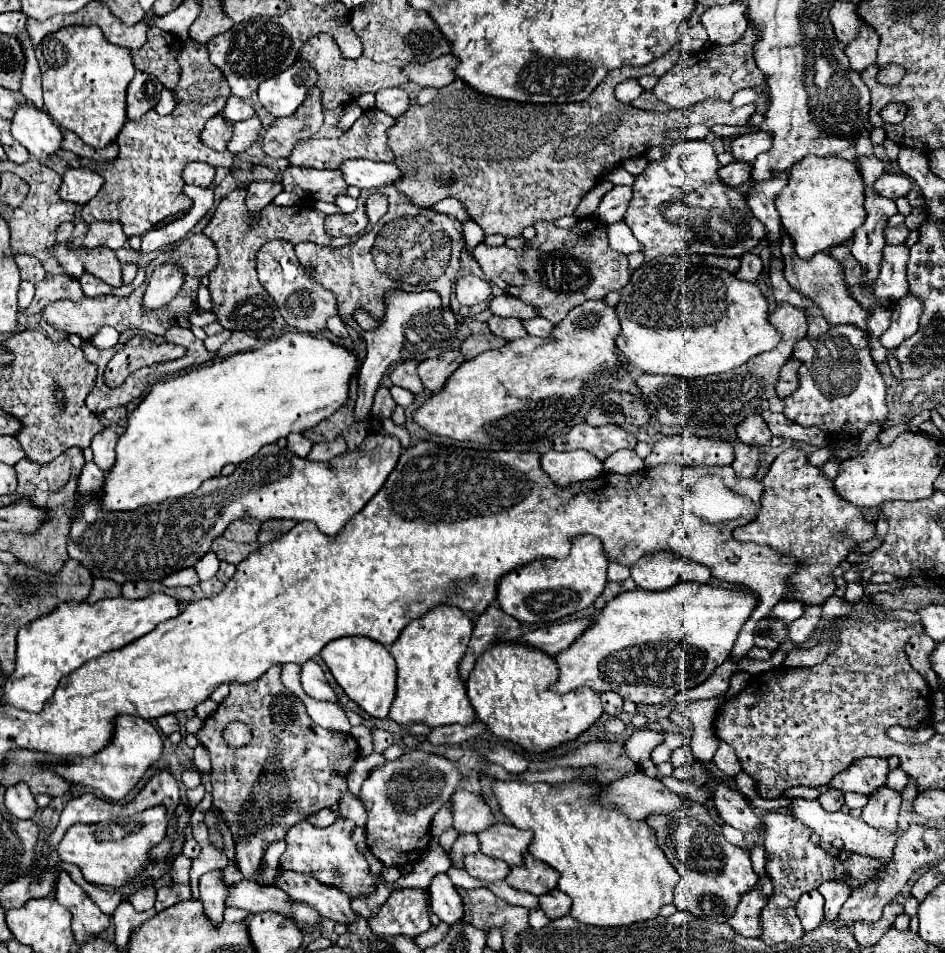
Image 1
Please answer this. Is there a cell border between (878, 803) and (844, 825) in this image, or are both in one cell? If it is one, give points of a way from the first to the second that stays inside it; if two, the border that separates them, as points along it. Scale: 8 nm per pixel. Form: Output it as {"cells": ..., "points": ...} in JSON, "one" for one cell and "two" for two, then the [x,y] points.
{"cells":"two","points":[[861,817],[865,822],[867,822],[867,824],[870,824],[873,828],[882,828],[892,833],[895,833],[898,830]]}

